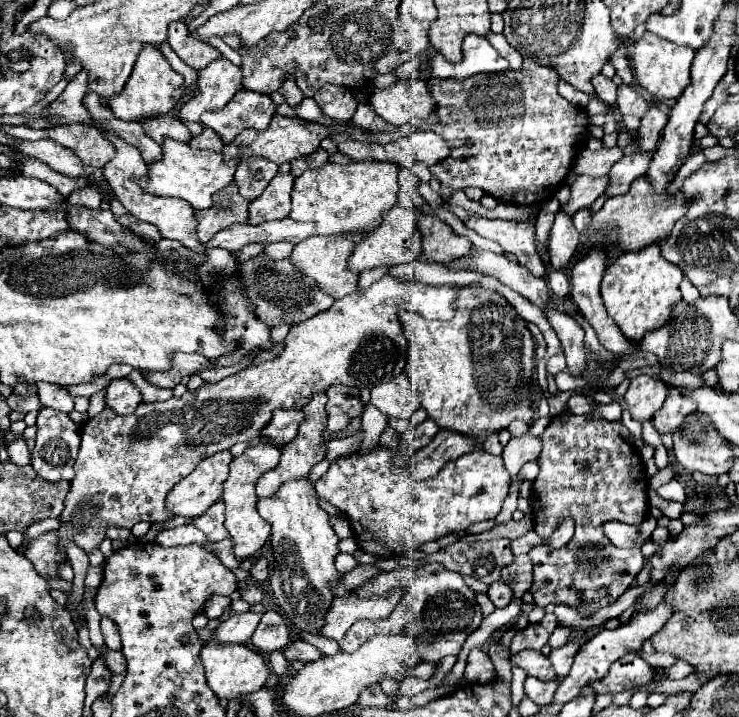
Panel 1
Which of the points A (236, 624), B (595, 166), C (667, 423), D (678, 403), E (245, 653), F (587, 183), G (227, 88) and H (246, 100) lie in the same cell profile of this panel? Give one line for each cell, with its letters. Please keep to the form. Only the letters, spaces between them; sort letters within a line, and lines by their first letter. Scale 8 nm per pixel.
A
B
C D
E
F
G
H

